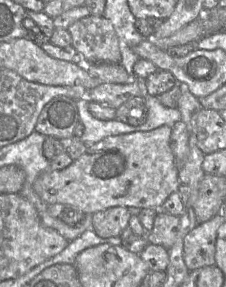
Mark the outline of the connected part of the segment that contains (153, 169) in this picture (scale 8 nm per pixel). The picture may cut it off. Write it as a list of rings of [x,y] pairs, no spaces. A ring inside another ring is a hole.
[[[172,126],[151,131],[136,131],[108,136],[94,145],[71,165],[60,171],[47,170],[33,184],[36,194],[47,205],[63,204],[86,215],[111,207],[161,209],[173,192],[178,191],[178,169],[170,147]]]

